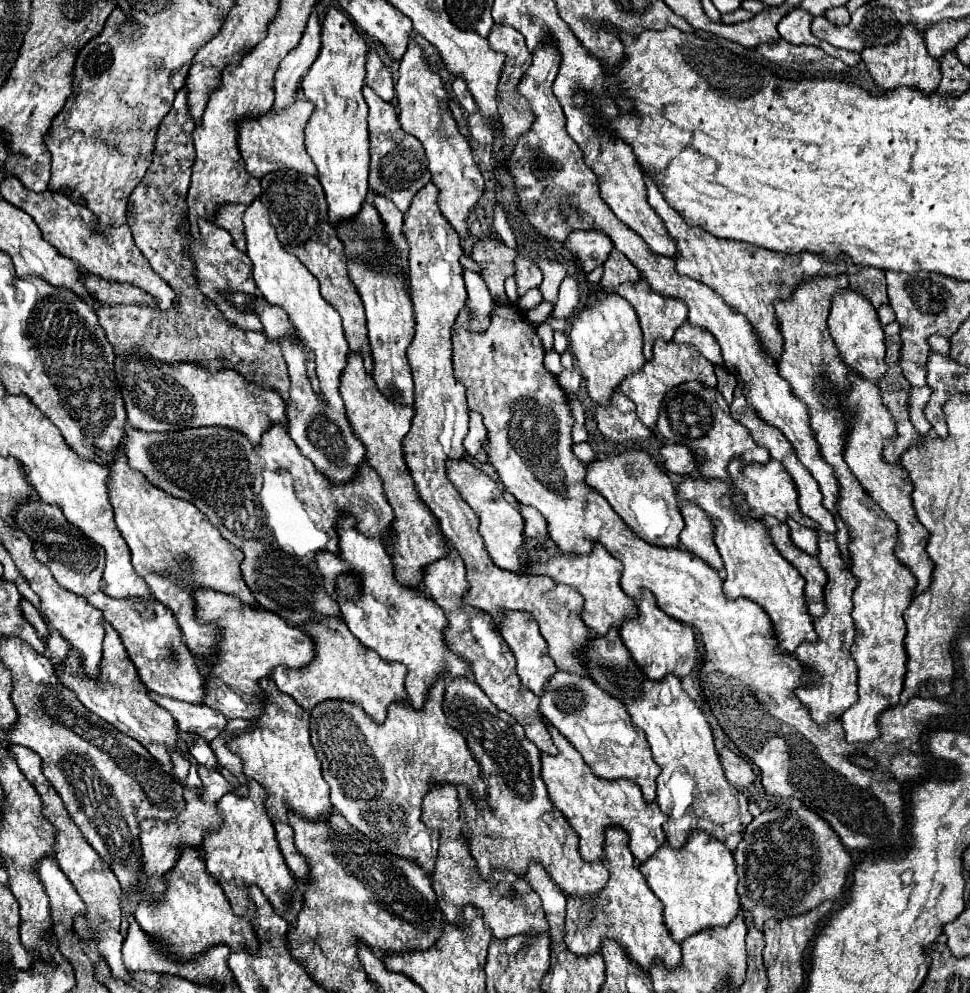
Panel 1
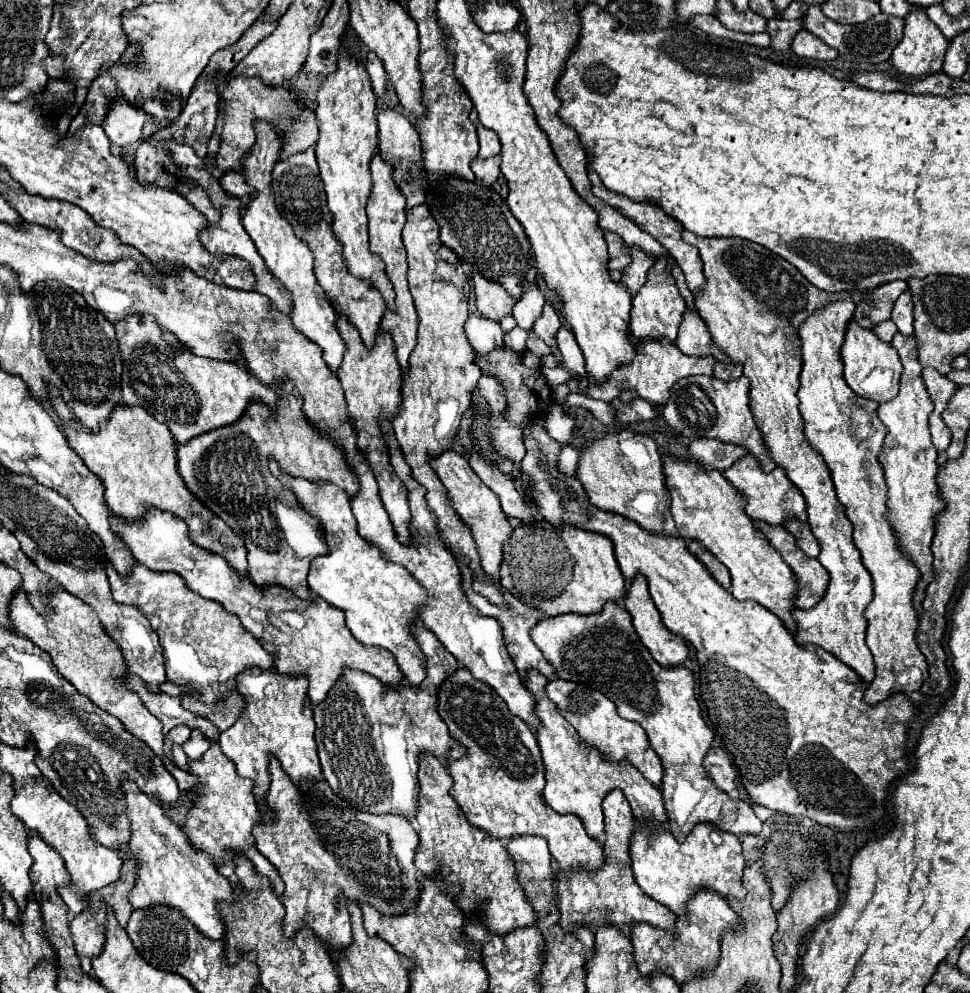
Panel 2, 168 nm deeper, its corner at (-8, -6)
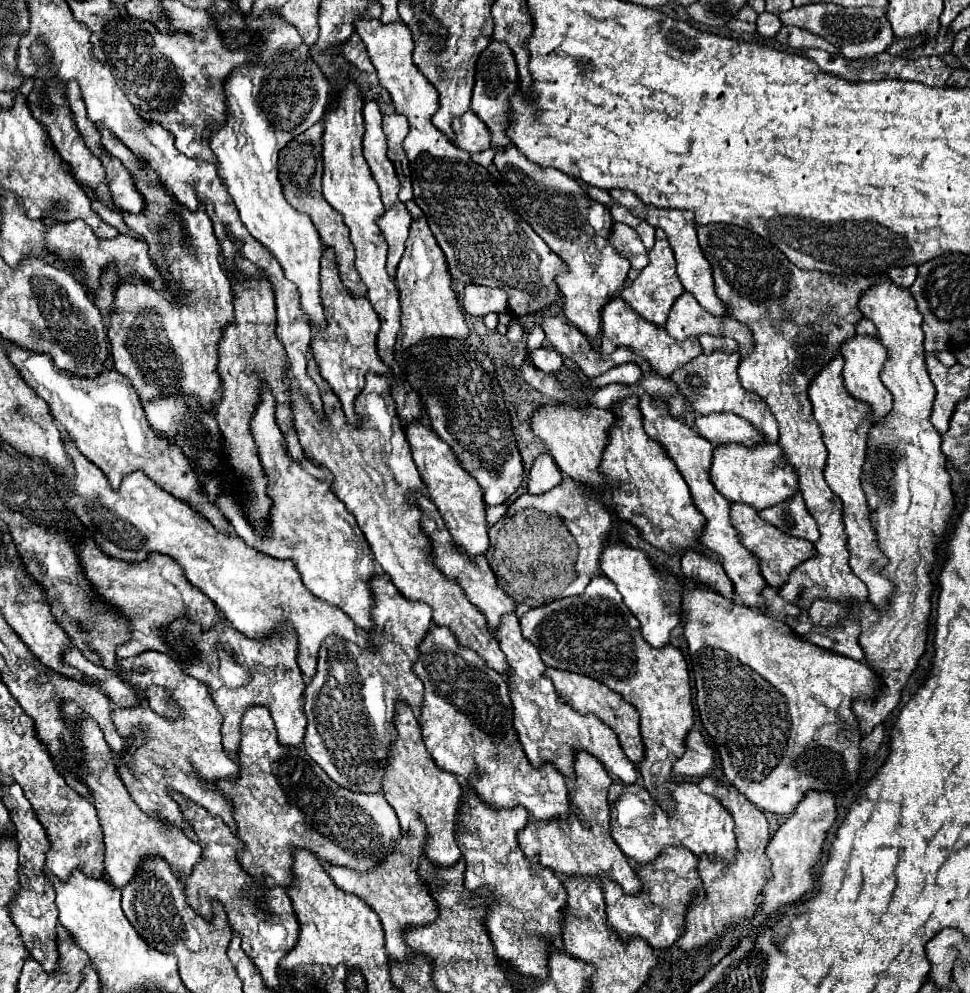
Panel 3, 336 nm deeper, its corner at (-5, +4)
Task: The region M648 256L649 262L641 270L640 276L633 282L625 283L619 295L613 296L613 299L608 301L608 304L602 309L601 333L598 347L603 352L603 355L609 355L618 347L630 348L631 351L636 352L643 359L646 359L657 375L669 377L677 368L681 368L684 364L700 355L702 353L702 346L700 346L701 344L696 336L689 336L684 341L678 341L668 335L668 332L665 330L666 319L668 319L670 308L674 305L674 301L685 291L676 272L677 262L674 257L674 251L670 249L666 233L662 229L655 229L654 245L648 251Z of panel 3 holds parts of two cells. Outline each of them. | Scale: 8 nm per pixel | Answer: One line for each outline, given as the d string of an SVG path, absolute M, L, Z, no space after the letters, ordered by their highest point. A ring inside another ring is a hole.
M655 229L654 245L648 251L648 256L649 262L641 270L640 276L633 282L625 283L619 295L643 320L648 320L656 326L665 327L670 308L674 305L674 301L685 291L676 272L677 262L674 251L670 249L666 233L662 229Z
M621 295L613 296L611 301L604 306L601 312L601 333L599 349L603 355L609 355L618 347L627 347L631 351L636 352L643 359L650 363L653 371L662 377L669 377L677 368L681 368L690 360L702 353L702 346L700 346L698 337L689 336L684 341L675 340L674 337L668 335L665 327L656 326L643 320L635 310L632 310Z

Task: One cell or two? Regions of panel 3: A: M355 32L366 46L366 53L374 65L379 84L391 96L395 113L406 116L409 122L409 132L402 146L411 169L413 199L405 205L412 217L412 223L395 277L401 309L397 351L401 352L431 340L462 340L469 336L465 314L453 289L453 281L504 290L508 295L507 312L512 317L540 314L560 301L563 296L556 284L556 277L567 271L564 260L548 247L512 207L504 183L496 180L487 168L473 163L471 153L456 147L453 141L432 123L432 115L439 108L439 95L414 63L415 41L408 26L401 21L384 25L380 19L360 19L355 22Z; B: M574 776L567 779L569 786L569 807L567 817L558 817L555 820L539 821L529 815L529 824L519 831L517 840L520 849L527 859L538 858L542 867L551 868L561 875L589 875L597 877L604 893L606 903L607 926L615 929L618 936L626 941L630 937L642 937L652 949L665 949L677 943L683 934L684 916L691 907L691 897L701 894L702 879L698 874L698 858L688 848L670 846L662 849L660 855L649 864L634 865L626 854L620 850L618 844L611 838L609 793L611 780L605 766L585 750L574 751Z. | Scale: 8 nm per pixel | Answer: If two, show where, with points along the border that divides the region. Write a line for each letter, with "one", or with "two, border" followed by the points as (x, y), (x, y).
A: two, border (413, 198), (413, 201), (425, 216), (429, 229), (443, 253), (450, 277), (453, 280)
B: two, border (634, 865), (640, 889), (632, 894), (623, 891), (612, 879), (598, 878)

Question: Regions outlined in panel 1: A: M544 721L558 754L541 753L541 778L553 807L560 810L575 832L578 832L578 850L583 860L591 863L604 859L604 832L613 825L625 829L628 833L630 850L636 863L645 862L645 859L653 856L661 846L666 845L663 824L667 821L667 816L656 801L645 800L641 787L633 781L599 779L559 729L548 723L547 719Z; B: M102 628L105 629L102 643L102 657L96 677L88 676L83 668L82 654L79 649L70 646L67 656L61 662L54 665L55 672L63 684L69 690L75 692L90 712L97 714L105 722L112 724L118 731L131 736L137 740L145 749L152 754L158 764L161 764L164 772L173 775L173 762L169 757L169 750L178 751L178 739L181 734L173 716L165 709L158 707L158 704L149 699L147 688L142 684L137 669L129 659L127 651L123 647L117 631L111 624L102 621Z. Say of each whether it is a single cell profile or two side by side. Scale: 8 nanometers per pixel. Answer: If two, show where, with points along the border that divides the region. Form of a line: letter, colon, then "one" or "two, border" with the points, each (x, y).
A: one
B: one

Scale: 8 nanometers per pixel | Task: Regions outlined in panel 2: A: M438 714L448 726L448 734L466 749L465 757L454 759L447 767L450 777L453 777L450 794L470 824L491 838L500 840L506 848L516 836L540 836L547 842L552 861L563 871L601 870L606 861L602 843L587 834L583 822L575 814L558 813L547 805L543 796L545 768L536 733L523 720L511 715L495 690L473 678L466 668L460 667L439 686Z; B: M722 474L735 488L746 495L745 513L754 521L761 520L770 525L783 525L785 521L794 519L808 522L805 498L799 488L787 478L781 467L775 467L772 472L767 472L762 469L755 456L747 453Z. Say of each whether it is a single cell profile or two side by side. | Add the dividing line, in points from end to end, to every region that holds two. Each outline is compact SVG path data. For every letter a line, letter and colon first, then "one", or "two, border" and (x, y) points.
A: one
B: one

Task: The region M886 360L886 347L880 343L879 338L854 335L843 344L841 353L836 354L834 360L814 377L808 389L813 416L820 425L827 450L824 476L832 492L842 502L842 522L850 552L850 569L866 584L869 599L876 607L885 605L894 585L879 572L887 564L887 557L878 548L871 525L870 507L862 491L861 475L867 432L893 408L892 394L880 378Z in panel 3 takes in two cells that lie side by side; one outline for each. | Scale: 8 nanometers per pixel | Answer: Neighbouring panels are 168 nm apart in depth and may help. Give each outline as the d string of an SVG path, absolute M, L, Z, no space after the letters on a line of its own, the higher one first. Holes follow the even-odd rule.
M854 335L846 341L841 349L844 367L842 369L842 380L848 393L856 400L870 406L869 423L875 425L886 416L893 408L893 397L890 390L884 386L880 378L880 371L887 360L886 347L880 343L879 338L868 335Z
M836 354L834 360L826 364L812 380L808 396L812 404L813 416L820 425L827 450L824 476L832 492L837 494L842 502L842 522L850 552L850 569L862 580L863 584L866 584L869 599L874 606L883 607L888 596L892 594L894 585L879 572L887 564L887 557L878 548L876 534L871 525L870 507L861 485L867 432L873 427L873 424L869 423L870 406L856 400L844 387L843 367L842 354Z

